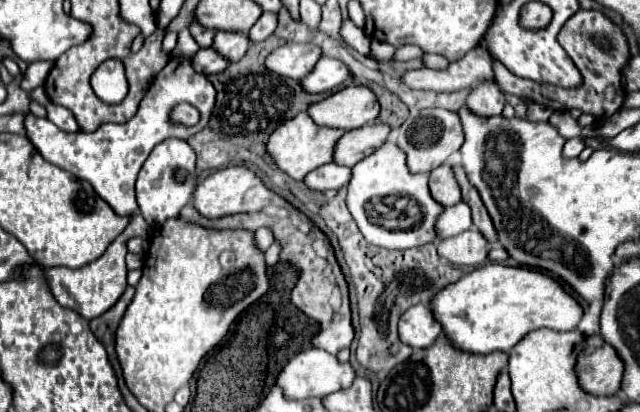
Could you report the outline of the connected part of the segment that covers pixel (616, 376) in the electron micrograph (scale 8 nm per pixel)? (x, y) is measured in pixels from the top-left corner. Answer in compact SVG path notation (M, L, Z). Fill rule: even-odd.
M592 336L578 354L576 376L582 390L594 396L614 396L620 392L624 364L616 350L600 336Z

